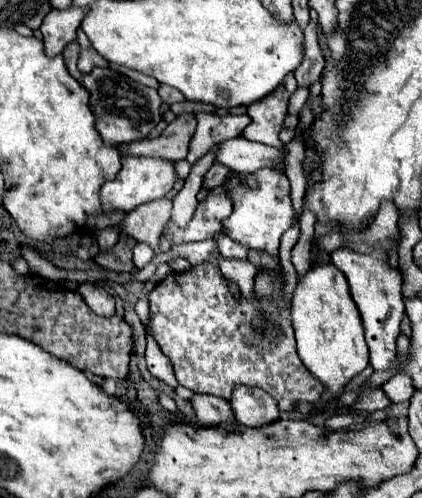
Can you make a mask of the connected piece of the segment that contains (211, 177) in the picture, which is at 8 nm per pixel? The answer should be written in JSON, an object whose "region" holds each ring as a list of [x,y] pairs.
{"region":[[[212,164],[212,168],[204,176],[204,188],[206,190],[212,190],[216,186],[222,186],[222,182],[226,180],[228,174],[230,174],[230,170],[224,168],[222,164]]]}

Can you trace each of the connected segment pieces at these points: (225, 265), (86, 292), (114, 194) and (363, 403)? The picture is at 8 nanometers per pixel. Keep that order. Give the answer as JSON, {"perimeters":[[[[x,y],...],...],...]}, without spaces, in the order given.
{"perimeters":[[[[220,258],[220,268],[222,268],[222,274],[226,278],[234,280],[240,286],[240,292],[242,292],[244,298],[252,298],[252,294],[254,294],[254,276],[256,276],[258,270],[250,262]]],[[[84,282],[84,284],[80,284],[78,292],[82,294],[82,298],[90,306],[90,310],[96,312],[98,316],[114,316],[114,296],[110,296],[100,284]]],[[[126,158],[122,162],[122,170],[114,180],[108,180],[102,190],[100,190],[100,204],[102,204],[102,214],[112,214],[112,212],[132,212],[136,206],[152,202],[162,198],[176,182],[176,172],[170,160],[158,160],[158,158]]],[[[374,388],[374,390],[364,390],[360,402],[354,406],[354,410],[366,410],[366,412],[374,412],[374,410],[384,410],[392,404],[392,400],[380,390],[380,388]]]]}

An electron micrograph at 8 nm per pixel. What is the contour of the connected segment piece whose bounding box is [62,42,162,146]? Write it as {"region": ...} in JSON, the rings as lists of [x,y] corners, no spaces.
{"region":[[[72,42],[62,52],[68,72],[92,94],[92,112],[96,116],[96,130],[100,132],[106,146],[120,146],[124,142],[142,140],[150,134],[150,130],[160,122],[160,96],[154,88],[142,86],[134,80],[130,80],[124,74],[114,72],[112,68],[94,68],[90,74],[84,74],[78,70],[78,56],[80,46],[78,42]]]}

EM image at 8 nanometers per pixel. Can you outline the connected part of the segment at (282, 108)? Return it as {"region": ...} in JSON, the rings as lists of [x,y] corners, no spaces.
{"region":[[[290,74],[286,76],[286,82],[282,82],[282,86],[278,86],[270,96],[266,96],[266,100],[250,104],[246,114],[252,118],[252,122],[244,128],[242,136],[278,148],[278,152],[286,156],[284,142],[280,140],[280,130],[288,112],[288,100],[296,92],[296,88],[298,86],[294,74]]]}

